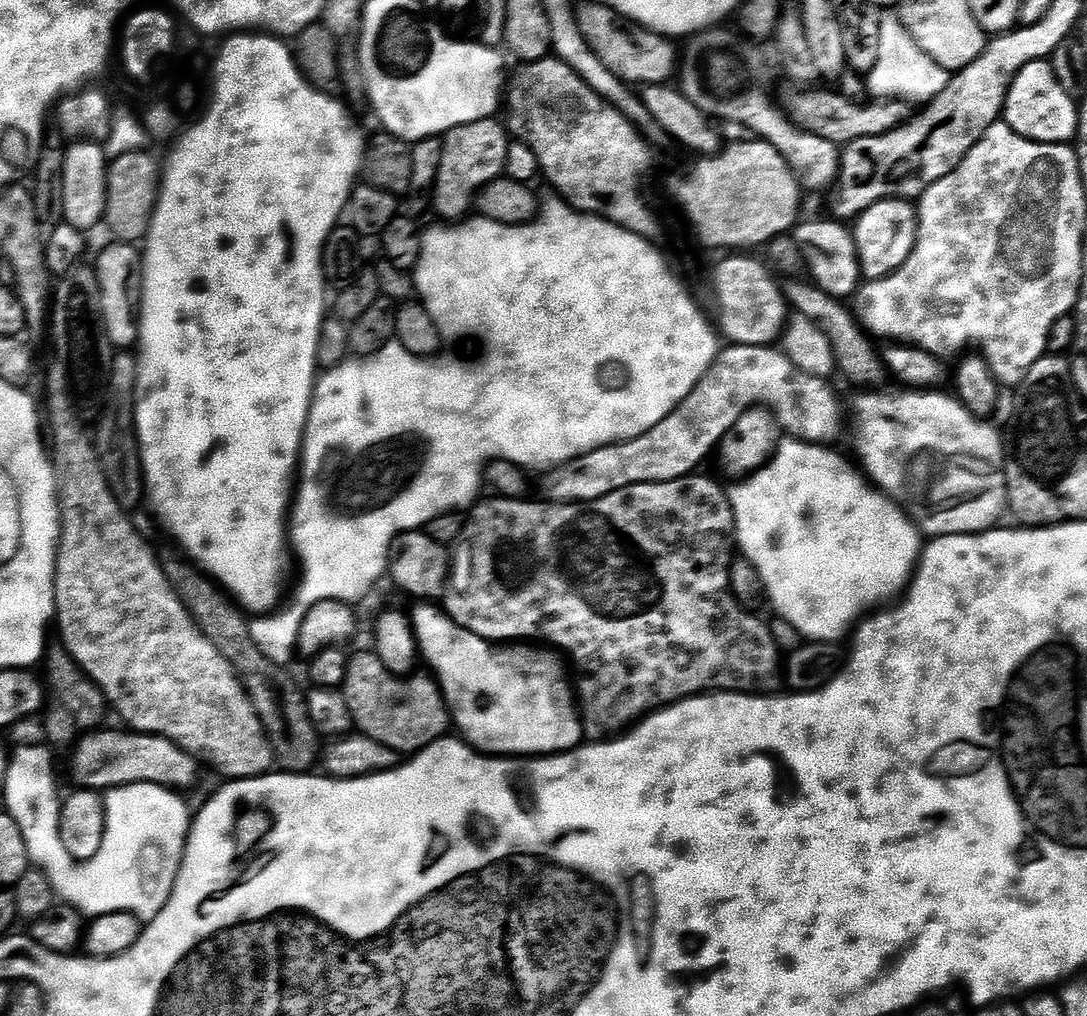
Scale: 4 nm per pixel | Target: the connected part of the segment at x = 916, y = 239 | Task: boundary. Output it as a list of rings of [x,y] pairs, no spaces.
[[[891,200],[882,206],[878,206],[859,225],[858,251],[860,254],[860,267],[863,275],[879,282],[886,278],[894,278],[918,254],[922,246],[922,234],[924,233],[924,217],[921,209],[912,202]]]

